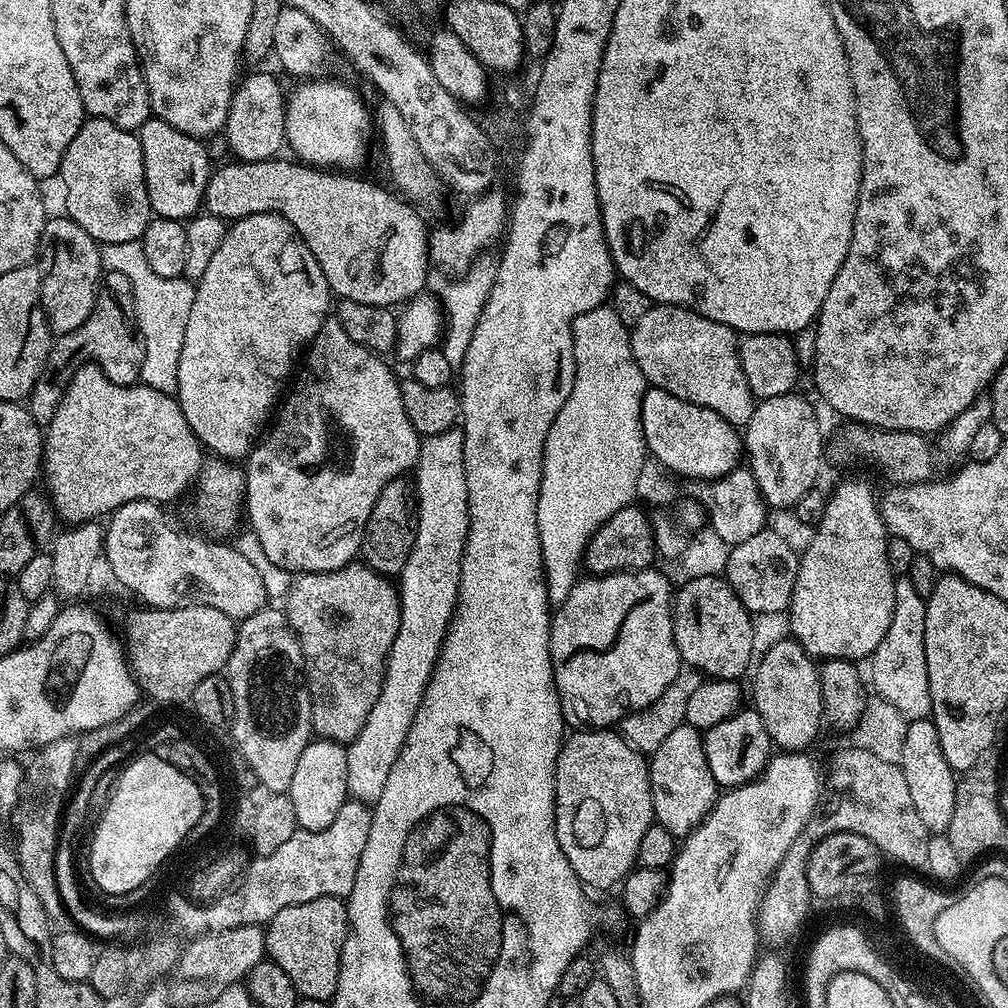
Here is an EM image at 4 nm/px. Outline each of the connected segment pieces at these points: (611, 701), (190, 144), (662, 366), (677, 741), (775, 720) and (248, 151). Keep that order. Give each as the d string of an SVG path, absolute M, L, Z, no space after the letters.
M656 571L611 572L609 576L585 575L583 578L577 579L576 584L570 590L570 598L566 598L566 602L555 609L550 630L550 654L552 655L556 692L560 695L565 725L576 730L611 729L613 726L619 725L625 716L629 716L632 712L641 712L646 706L653 704L666 690L666 686L670 686L670 682L674 682L676 675L681 672L680 651L674 642L674 630L672 629L674 588L673 585L668 585L668 580L662 573Z
M150 118L138 130L146 170L146 194L153 213L162 220L187 222L201 211L206 182L214 171L207 147L197 137L174 130L170 122Z
M653 303L642 314L642 319L630 329L632 353L638 362L638 370L642 370L645 381L651 387L661 388L674 398L682 398L686 402L694 402L694 406L702 406L706 410L714 410L726 422L743 426L750 422L758 403L746 382L746 374L742 374L740 361L740 340L738 333L722 322L714 322L688 308L679 308L676 304Z
M688 723L679 724L662 741L648 760L650 790L652 791L652 814L655 823L661 824L677 838L689 836L716 804L718 785L714 774L710 774L710 762L706 762L704 737L701 729Z
M776 640L755 665L756 681L752 684L751 703L766 726L766 734L777 749L798 752L811 749L812 739L820 732L824 720L820 669L817 661L797 640Z
M264 70L249 71L252 73L237 83L222 129L223 136L228 140L229 153L240 162L258 162L279 157L280 147L283 149L286 144L286 92L280 89L279 82L270 73L260 71Z

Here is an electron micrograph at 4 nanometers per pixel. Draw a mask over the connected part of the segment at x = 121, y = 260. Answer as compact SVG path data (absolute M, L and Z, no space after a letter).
M140 240L121 244L105 244L100 249L101 265L109 273L126 274L134 294L136 325L144 343L144 361L139 383L159 392L175 393L178 386L178 358L182 358L182 338L186 338L186 322L190 322L190 306L194 306L195 283L178 278L161 278L150 270L144 245Z

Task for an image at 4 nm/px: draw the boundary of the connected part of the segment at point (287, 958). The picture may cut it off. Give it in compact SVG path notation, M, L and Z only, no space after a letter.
M323 896L314 898L314 902L298 902L294 906L286 906L286 910L278 910L278 914L274 914L274 918L268 921L265 931L267 959L290 976L296 991L305 1000L331 1001L332 995L338 990L342 946L347 941L348 906L339 896Z

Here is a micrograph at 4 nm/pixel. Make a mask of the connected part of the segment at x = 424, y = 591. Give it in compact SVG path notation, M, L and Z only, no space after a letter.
M457 426L442 434L425 436L421 439L420 457L414 469L414 491L416 493L416 537L414 546L406 558L406 566L398 577L400 593L398 634L394 638L394 646L390 646L378 702L374 702L370 714L366 714L366 726L362 726L358 738L354 738L351 744L347 745L346 786L349 797L353 800L361 800L369 806L375 805L376 800L382 798L382 786L386 786L386 778L390 778L390 770L394 770L394 762L398 762L398 754L406 742L406 734L414 722L414 714L418 714L418 706L426 694L426 686L438 662L438 654L444 645L448 627L452 625L452 615L456 613L462 558L468 537L468 487L464 469L463 427Z

